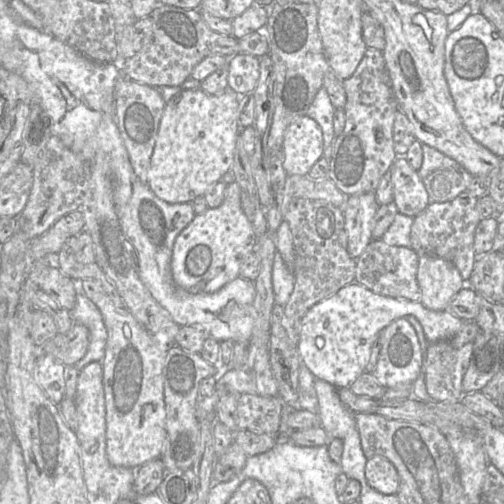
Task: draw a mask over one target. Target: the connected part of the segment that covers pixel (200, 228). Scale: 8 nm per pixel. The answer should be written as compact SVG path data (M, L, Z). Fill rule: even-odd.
M237 182L227 185L220 206L197 214L177 236L171 259L172 277L183 290L197 293L214 293L239 277L243 260L256 249L258 238L252 222L241 206L241 187Z

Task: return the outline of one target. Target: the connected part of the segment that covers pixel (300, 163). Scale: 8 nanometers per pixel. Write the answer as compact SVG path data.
M299 116L286 129L282 150L288 176L308 175L313 165L324 157L321 127L309 116Z

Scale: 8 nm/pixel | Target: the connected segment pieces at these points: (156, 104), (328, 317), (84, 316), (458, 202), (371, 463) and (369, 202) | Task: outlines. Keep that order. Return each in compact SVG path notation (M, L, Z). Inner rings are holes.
M121 75L115 84L115 118L127 149L132 168L143 183L147 183L148 171L158 128L166 102L155 87L140 84Z
M352 282L332 296L313 305L302 319L298 351L304 365L311 373L320 380L323 380L335 388L348 388L354 381L365 372L370 360L372 345L384 328L393 321L406 316L414 316L423 327L428 343L435 343L452 338L463 326L464 321L448 310L435 311L426 308L420 301L413 302L404 298L393 298L380 295L369 290L362 284ZM316 338L324 338L325 346L319 349L316 345Z
M77 284L76 304L69 311L74 323L84 325L89 331L89 346L85 356L74 366L78 371L91 362L101 362L105 355L107 330L97 306L81 291Z
M467 191L446 202L430 202L417 216L411 228L411 247L418 254L430 254L452 262L467 282L472 274L477 254L474 249L475 231L481 221L478 198Z
M373 456L368 459L365 467L368 484L384 495L397 494L400 478L395 466L383 456Z
M375 191L348 196L343 208L348 253L357 260L373 240L373 220L379 208Z

